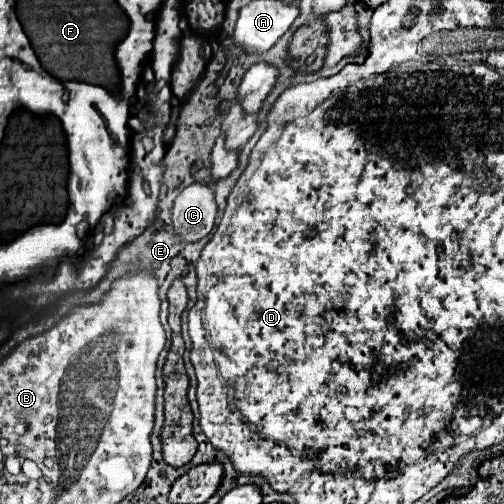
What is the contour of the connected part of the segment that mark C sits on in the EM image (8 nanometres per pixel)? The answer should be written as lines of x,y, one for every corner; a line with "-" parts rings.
195,182
187,186
175,200
171,220
175,232
181,240
197,242
207,236
217,218
217,200
215,192
205,182

